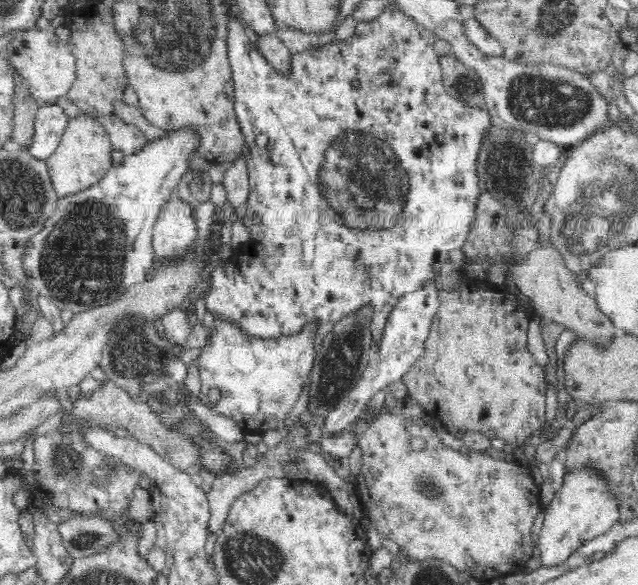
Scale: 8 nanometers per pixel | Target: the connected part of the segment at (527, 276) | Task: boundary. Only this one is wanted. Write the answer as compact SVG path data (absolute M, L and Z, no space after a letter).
M552 245L534 249L525 263L514 267L513 273L513 278L509 280L531 301L531 310L539 318L557 322L565 329L573 330L578 339L585 339L601 347L611 344L619 333L609 316L605 317L597 306L597 301L585 292L585 284L575 283L573 272L565 271L561 255L557 254Z

